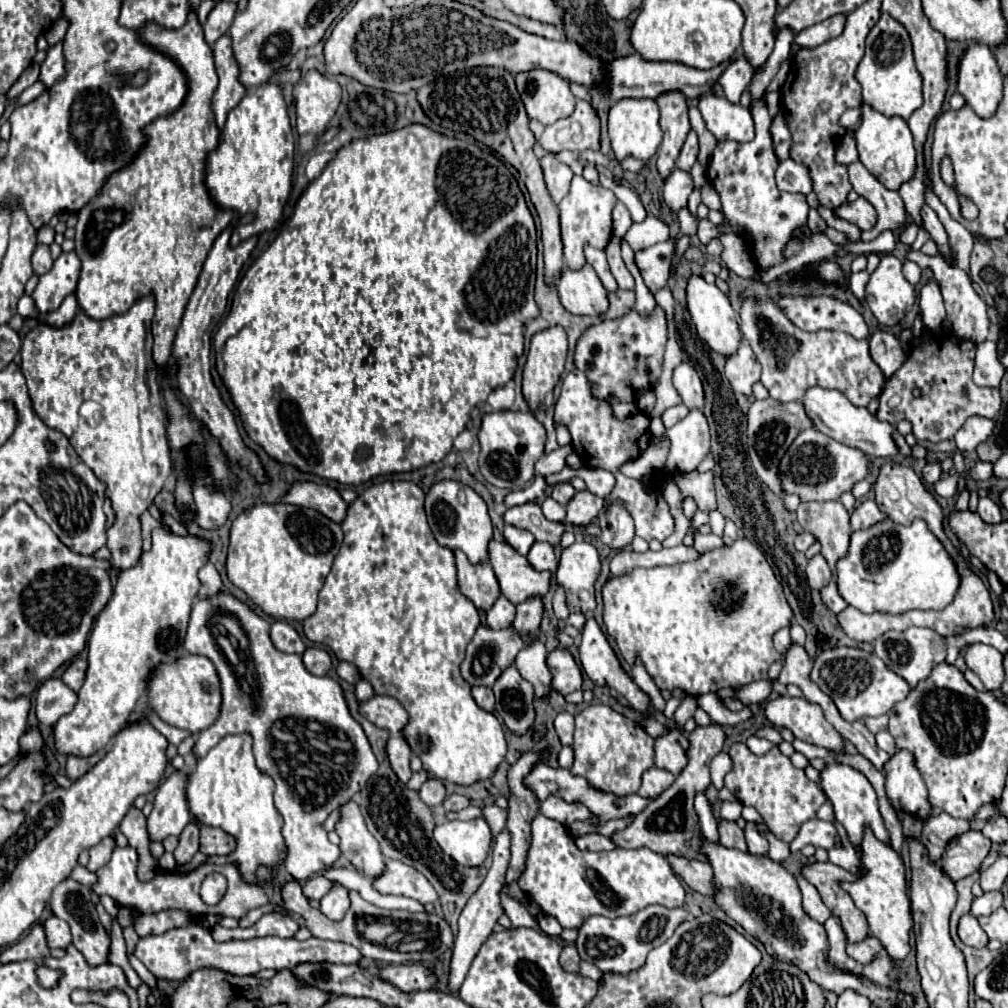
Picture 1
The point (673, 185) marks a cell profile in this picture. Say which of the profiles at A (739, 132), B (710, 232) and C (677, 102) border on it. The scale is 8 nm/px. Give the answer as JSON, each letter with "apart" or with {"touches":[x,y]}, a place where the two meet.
{"A":"apart","B":"apart","C":{"touches":[669,174]}}

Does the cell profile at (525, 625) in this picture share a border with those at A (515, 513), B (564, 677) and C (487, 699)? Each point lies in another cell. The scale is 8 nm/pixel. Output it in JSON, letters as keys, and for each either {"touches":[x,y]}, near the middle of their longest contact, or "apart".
{"A":"apart","B":"apart","C":"apart"}

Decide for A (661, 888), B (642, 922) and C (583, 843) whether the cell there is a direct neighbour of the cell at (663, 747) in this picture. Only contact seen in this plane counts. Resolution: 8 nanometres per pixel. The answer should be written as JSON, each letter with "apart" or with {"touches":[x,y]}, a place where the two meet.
{"A":"apart","B":"apart","C":"apart"}

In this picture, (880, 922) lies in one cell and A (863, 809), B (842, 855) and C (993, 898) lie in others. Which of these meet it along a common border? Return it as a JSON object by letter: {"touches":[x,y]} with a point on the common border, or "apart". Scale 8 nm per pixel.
{"A":{"touches":[873,835]},"B":{"touches":[861,863]},"C":"apart"}

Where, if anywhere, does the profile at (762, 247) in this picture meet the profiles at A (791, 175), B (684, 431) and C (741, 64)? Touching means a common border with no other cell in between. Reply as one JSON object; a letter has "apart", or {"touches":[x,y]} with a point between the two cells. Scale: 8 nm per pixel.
{"A":{"touches":[783,190]},"B":"apart","C":{"touches":[749,81]}}

